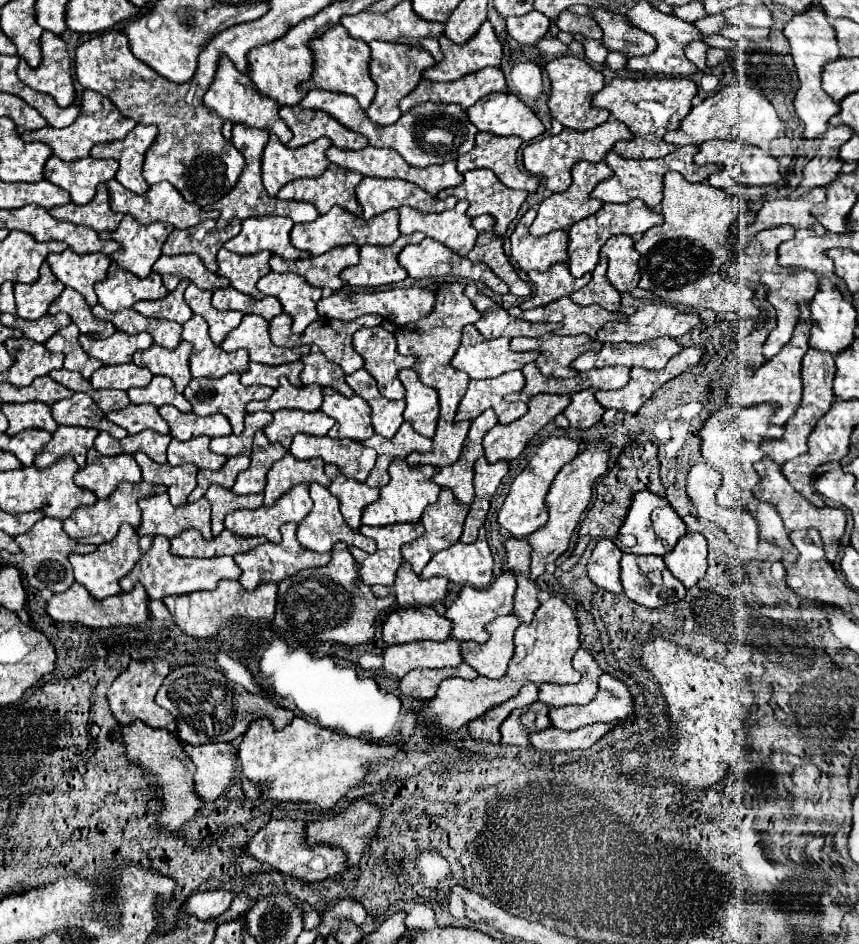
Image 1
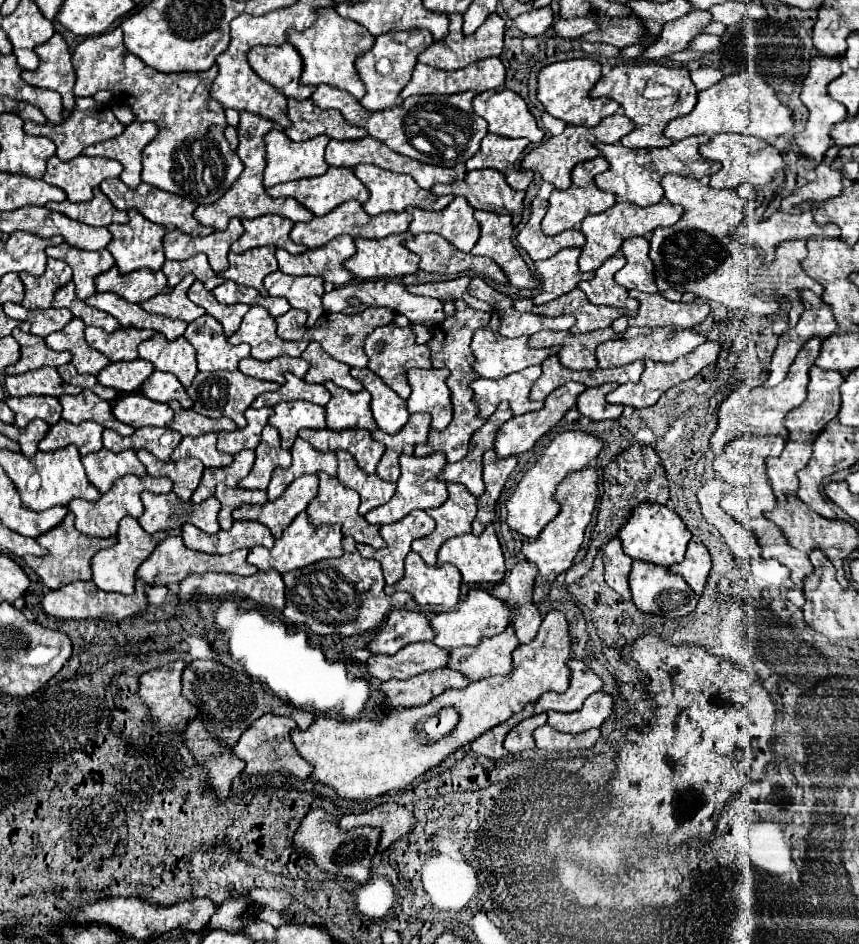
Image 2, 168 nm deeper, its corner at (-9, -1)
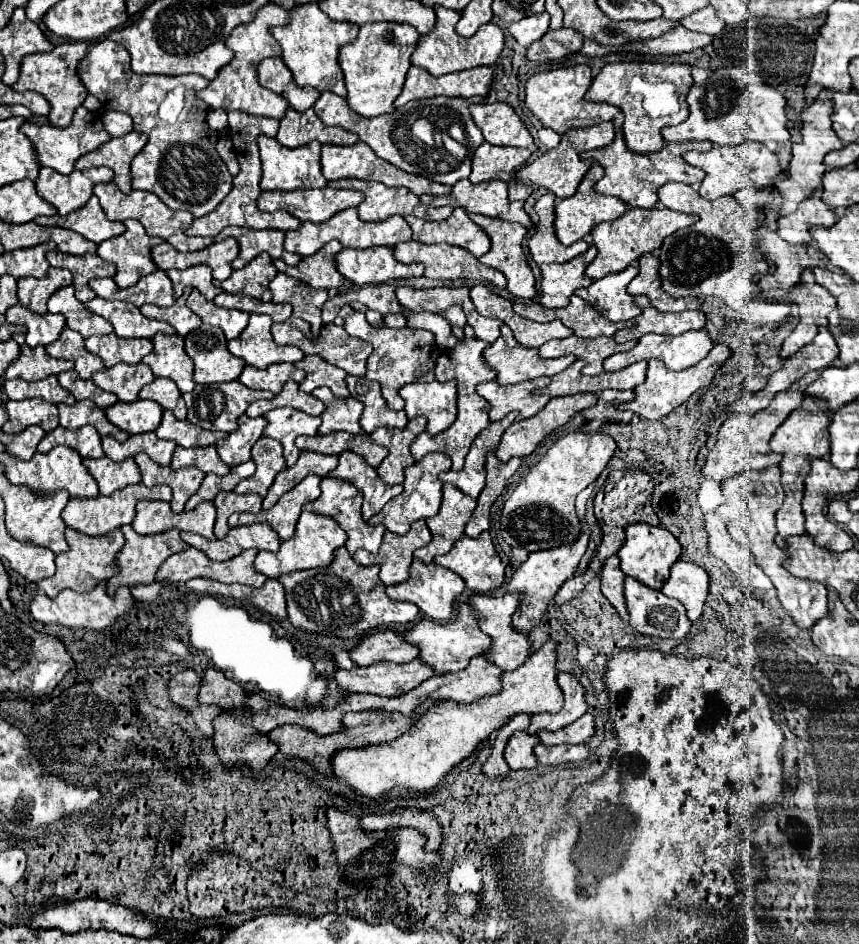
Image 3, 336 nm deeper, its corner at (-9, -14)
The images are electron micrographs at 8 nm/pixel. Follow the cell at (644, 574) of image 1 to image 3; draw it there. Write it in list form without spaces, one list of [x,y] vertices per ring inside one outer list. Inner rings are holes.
[[[625,577],[625,601],[627,601],[627,611],[629,611],[629,623],[639,633],[655,635],[655,637],[671,637],[671,639],[683,639],[689,633],[691,621],[687,617],[683,603],[663,595],[661,591],[655,591],[643,585],[641,581],[633,577]]]

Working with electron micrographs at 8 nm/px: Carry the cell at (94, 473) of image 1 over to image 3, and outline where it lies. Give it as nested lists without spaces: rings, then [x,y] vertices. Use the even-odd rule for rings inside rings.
[[[109,457],[83,459],[83,465],[97,481],[101,495],[111,495],[117,489],[123,489],[133,483],[141,483],[141,471],[137,469],[137,463],[131,457],[121,463],[115,463]]]

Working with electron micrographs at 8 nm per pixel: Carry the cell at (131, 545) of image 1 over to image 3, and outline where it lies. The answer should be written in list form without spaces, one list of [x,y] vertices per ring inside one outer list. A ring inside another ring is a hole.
[[[125,525],[121,527],[123,535],[125,535],[125,545],[123,549],[119,551],[119,555],[115,557],[115,565],[119,569],[119,573],[107,581],[107,593],[113,597],[117,587],[119,585],[129,585],[129,587],[135,587],[135,585],[149,585],[155,581],[155,573],[159,569],[159,565],[173,553],[179,553],[183,549],[187,549],[187,543],[179,537],[179,531],[167,531],[167,533],[161,533],[161,535],[137,535],[135,529],[131,525]]]

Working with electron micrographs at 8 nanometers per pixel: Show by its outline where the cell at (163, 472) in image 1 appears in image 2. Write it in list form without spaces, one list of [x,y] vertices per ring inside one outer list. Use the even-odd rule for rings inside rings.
[[[139,450],[137,456],[145,464],[149,476],[167,476],[167,478],[171,478],[173,492],[181,500],[189,502],[191,494],[195,492],[195,488],[201,482],[201,474],[203,474],[203,468],[205,468],[197,458],[181,458],[177,462],[173,462],[173,460],[161,462],[149,450]]]

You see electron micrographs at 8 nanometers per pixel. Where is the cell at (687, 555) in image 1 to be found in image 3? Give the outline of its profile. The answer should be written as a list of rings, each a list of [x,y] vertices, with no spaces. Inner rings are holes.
[[[677,561],[671,567],[671,577],[661,591],[667,597],[679,599],[685,605],[689,619],[695,621],[701,615],[703,603],[709,595],[709,575],[695,563]]]

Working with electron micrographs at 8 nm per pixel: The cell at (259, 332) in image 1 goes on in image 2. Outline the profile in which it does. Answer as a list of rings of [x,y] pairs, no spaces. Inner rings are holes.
[[[253,306],[239,330],[227,338],[231,344],[247,342],[251,346],[251,356],[257,360],[271,360],[281,354],[285,356],[301,356],[301,352],[307,348],[309,342],[285,342],[275,334],[275,318],[261,306]]]

